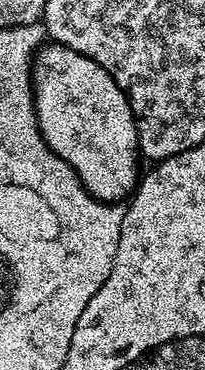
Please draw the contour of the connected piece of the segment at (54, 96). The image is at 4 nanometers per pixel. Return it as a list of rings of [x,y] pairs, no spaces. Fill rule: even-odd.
[[[46,43],[35,52],[32,84],[34,110],[42,138],[47,147],[56,155],[60,155],[62,162],[69,165],[78,176],[79,186],[91,193],[95,201],[115,203],[114,201],[120,200],[121,197],[129,198],[140,180],[140,150],[132,107],[116,79],[112,79],[112,75],[104,71],[100,63],[88,59],[88,55],[80,55],[80,51],[72,51],[57,43]]]

